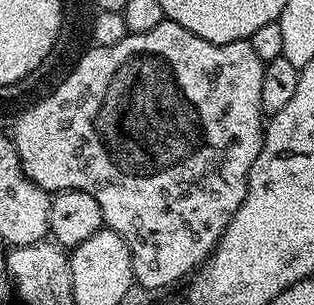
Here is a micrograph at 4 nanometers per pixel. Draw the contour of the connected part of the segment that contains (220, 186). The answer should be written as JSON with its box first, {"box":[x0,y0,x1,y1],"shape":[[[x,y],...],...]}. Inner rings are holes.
{"box":[19,18,265,288],"shape":[[[166,18],[161,26],[153,26],[153,30],[145,30],[145,34],[129,34],[117,42],[117,46],[104,48],[88,47],[88,52],[75,64],[75,69],[56,86],[48,91],[51,99],[51,124],[33,124],[19,130],[19,149],[23,152],[22,163],[25,174],[49,194],[64,192],[72,188],[85,194],[93,194],[97,198],[97,206],[101,206],[101,214],[106,227],[113,229],[127,243],[131,251],[135,284],[143,288],[167,288],[178,280],[184,280],[198,269],[199,265],[215,251],[224,230],[231,219],[237,214],[241,202],[247,193],[247,176],[251,172],[253,162],[257,162],[257,154],[261,154],[263,134],[265,131],[265,113],[261,106],[261,78],[263,77],[264,61],[257,58],[250,40],[238,40],[228,44],[205,42],[205,38],[197,38],[185,26]],[[127,52],[127,86],[111,86],[111,72],[117,62]],[[107,86],[107,98],[111,102],[99,102],[103,90]]]}

